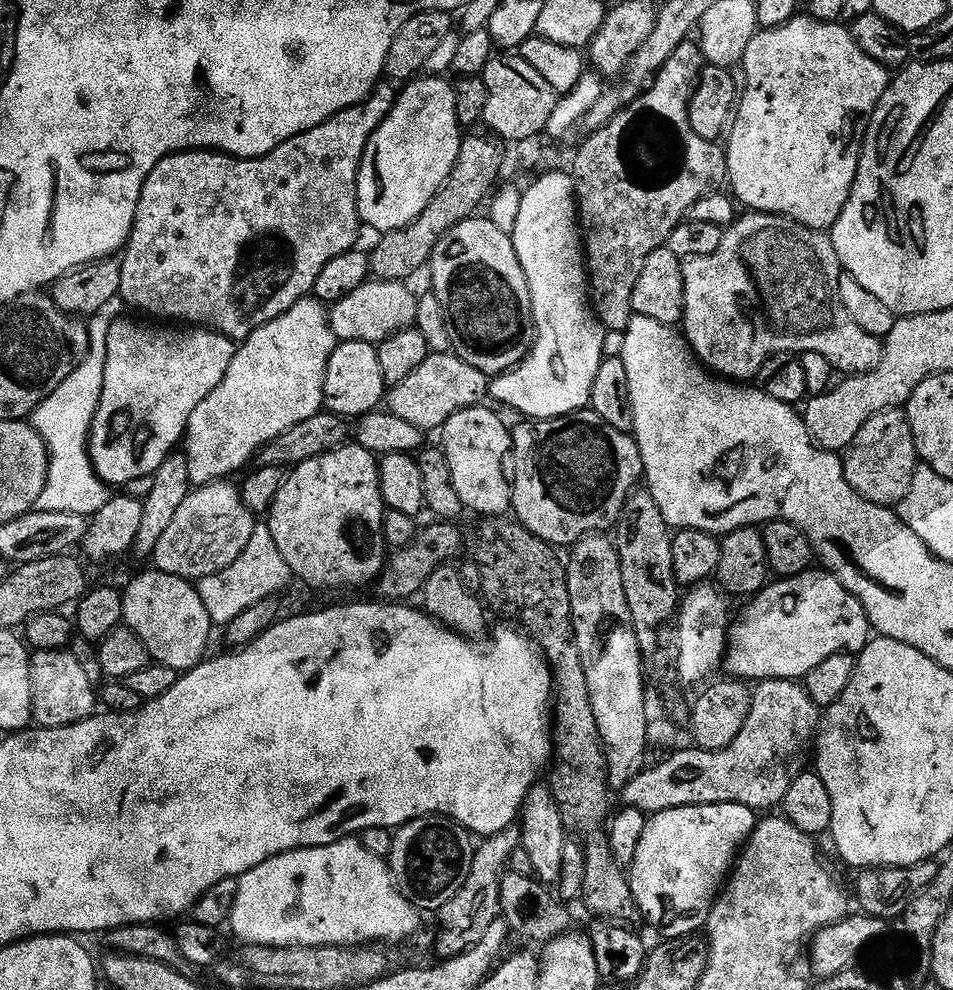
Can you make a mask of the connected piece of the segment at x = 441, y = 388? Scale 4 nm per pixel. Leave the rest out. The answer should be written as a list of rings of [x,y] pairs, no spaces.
[[[453,351],[432,352],[414,374],[390,389],[386,404],[395,416],[410,422],[410,426],[418,426],[421,432],[431,434],[435,428],[436,431],[443,429],[444,423],[454,418],[454,414],[483,405],[489,392],[490,378],[482,370],[474,370],[470,362],[462,362]]]

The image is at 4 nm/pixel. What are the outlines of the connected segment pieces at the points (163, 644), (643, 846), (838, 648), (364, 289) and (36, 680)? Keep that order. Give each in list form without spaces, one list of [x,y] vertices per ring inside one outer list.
[[[149,570],[136,576],[122,592],[124,598],[124,624],[131,632],[142,638],[142,646],[146,646],[149,657],[159,667],[169,668],[183,674],[203,664],[209,655],[208,643],[212,640],[214,625],[210,614],[206,614],[206,606],[200,597],[200,589],[191,580],[183,580],[174,574]]]
[[[741,804],[682,806],[655,813],[638,842],[638,854],[634,854],[630,861],[632,893],[639,915],[645,916],[661,932],[661,937],[669,940],[699,933],[707,925],[712,906],[757,823],[757,813]]]
[[[823,570],[773,579],[745,604],[748,605],[741,610],[740,617],[731,621],[728,651],[722,665],[729,677],[745,682],[803,681],[814,666],[834,654],[858,654],[874,632],[862,602],[838,578]]]
[[[372,278],[368,283],[358,286],[358,290],[354,290],[354,294],[346,294],[346,298],[331,305],[328,322],[334,330],[337,341],[361,340],[367,344],[378,346],[386,338],[413,327],[420,301],[417,293],[412,293],[408,287],[407,283],[399,280]]]
[[[70,650],[59,652],[33,651],[32,665],[32,718],[42,728],[65,728],[88,720],[98,708],[98,688],[90,684],[80,662]]]

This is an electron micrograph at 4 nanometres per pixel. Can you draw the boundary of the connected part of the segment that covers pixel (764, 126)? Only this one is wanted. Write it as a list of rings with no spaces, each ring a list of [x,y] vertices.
[[[807,14],[797,15],[786,26],[757,31],[746,49],[743,68],[742,95],[726,136],[731,195],[745,209],[785,216],[807,228],[828,232],[838,222],[858,174],[860,116],[871,114],[886,94],[889,69],[863,52],[843,23],[824,24]]]

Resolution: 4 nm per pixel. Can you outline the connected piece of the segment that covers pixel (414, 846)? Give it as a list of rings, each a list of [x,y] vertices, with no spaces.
[[[419,816],[417,820],[412,820],[409,824],[403,824],[402,827],[395,829],[392,837],[392,855],[390,857],[392,879],[395,880],[396,887],[400,889],[401,894],[403,894],[404,897],[406,897],[416,909],[423,910],[425,913],[427,913],[426,911],[432,912],[432,914],[439,913],[440,908],[442,906],[446,906],[446,902],[450,902],[450,898],[454,898],[454,894],[458,894],[458,890],[462,890],[462,882],[466,882],[466,878],[470,874],[470,862],[472,861],[473,851],[473,833],[469,832],[467,828],[463,828],[461,824],[451,820],[448,816]]]

